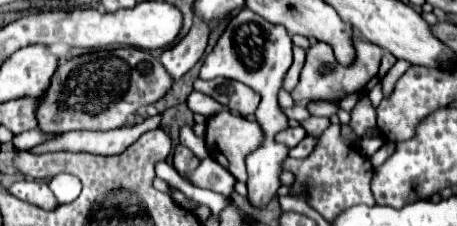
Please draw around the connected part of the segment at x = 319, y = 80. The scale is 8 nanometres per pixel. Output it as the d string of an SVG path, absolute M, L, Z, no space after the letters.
M352 36L354 40L354 50L356 50L356 58L352 62L352 66L340 66L340 62L336 62L336 56L332 52L332 46L328 46L326 42L312 42L310 48L306 50L306 64L302 68L300 74L300 82L296 84L296 88L290 92L290 96L294 98L294 102L298 100L342 100L346 94L358 92L364 88L364 84L378 74L378 66L382 60L382 48L378 48L376 44Z

